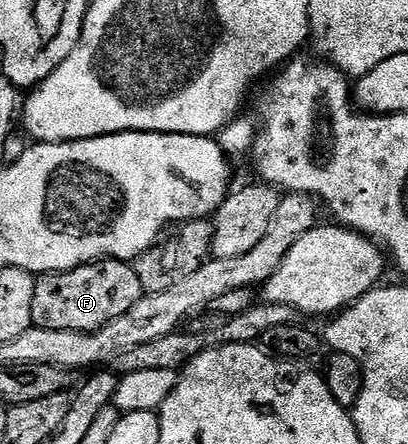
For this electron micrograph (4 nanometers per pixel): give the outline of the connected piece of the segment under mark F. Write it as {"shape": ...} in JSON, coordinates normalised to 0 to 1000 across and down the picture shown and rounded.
{"shape":[[[233,586],[169,613],[100,617],[88,624],[76,682],[78,736],[230,748],[262,734],[262,725],[282,725],[292,707],[311,707],[348,664],[333,601],[304,586]]]}

